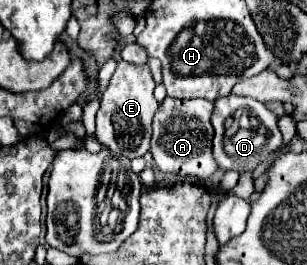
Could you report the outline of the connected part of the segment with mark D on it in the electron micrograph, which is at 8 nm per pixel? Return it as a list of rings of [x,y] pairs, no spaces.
[[[230,94],[230,96],[216,100],[214,114],[212,114],[212,126],[214,126],[214,160],[218,168],[224,172],[228,170],[236,170],[238,174],[252,172],[262,160],[266,160],[270,152],[282,146],[278,118],[262,102],[252,100],[252,98]]]

